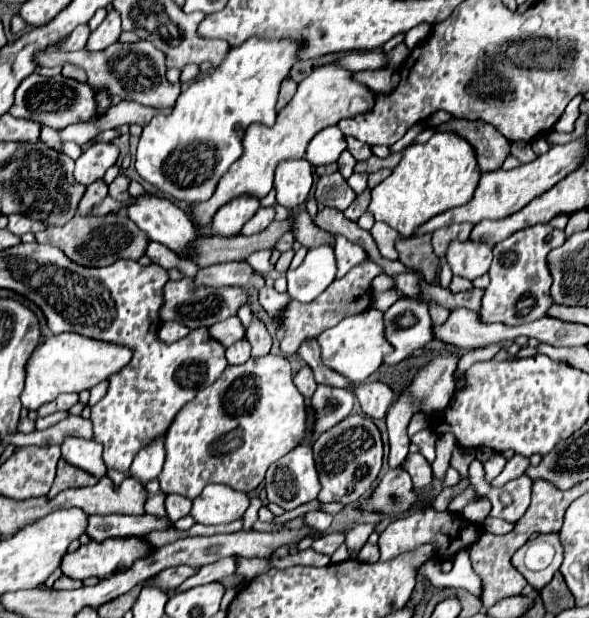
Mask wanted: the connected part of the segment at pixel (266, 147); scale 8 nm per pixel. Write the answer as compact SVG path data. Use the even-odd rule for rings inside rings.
M329 63L317 67L309 77L299 83L297 93L293 99L277 113L277 121L273 127L263 125L249 125L247 133L243 135L243 155L229 167L229 171L219 179L215 193L211 199L201 203L191 203L191 219L195 229L207 227L213 221L213 215L219 211L221 205L233 201L241 195L251 195L263 199L273 189L273 171L275 165L283 159L301 159L309 141L325 127L337 125L345 117L355 117L363 111L369 111L375 105L373 95L369 89L351 79L351 73Z

